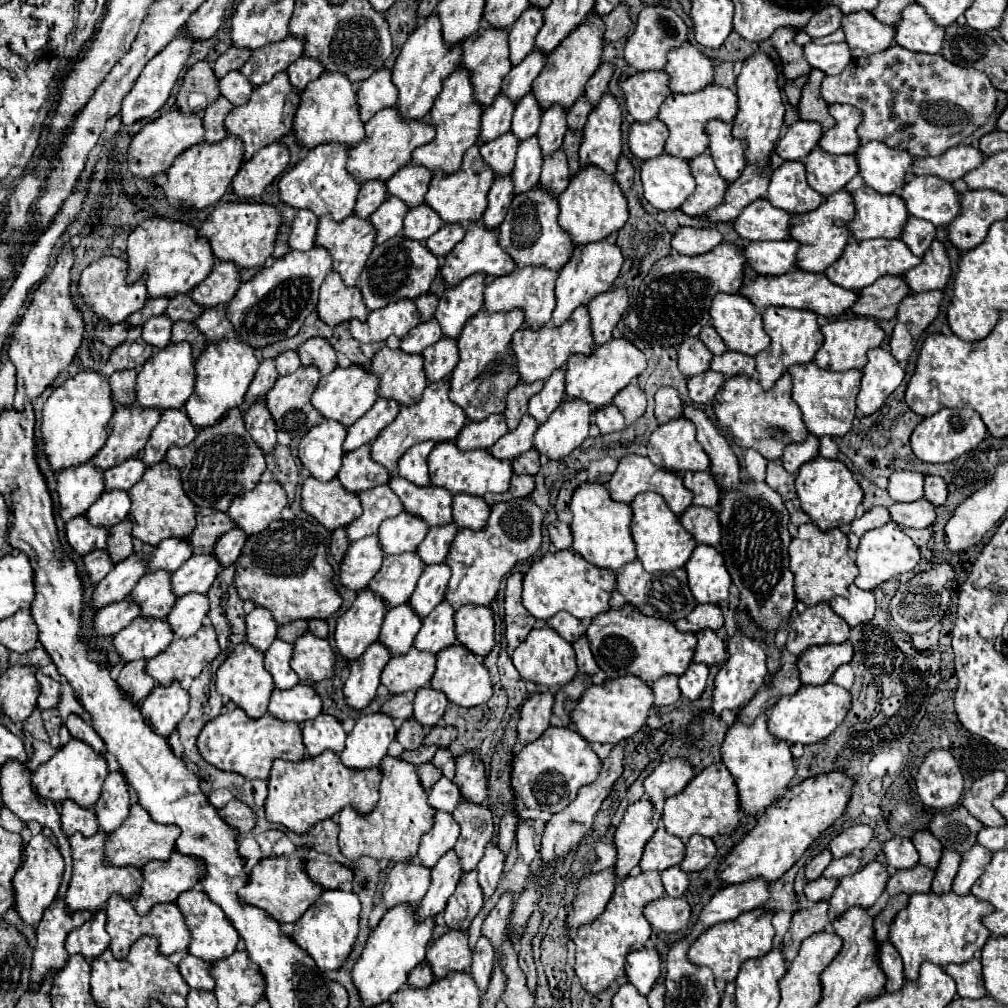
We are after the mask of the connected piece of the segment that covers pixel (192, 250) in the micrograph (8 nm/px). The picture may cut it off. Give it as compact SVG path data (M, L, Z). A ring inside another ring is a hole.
M150 216L140 222L134 232L128 236L128 282L134 282L148 272L148 296L176 296L180 292L190 292L200 284L212 270L216 258L206 238L198 236L198 230L186 222L166 220L162 216Z

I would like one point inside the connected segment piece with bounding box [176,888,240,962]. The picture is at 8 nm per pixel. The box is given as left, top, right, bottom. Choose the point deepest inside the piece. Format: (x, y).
(214, 938)

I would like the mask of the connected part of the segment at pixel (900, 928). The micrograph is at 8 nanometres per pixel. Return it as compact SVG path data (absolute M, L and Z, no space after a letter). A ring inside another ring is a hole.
M930 892L930 894L910 896L906 910L898 912L898 918L894 918L890 926L890 942L902 956L906 980L910 982L918 980L922 962L934 962L946 968L948 964L964 964L970 958L974 958L976 948L982 948L990 938L990 930L982 924L982 918L986 914L992 914L990 902L978 900L972 894L958 896L950 892L950 894L934 896L934 892ZM968 932L976 934L974 942L966 938Z

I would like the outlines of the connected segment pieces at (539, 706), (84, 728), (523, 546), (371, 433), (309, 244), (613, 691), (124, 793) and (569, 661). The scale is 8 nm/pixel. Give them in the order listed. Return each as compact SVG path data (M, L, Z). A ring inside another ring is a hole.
M552 692L532 694L524 702L522 712L520 712L520 722L518 722L518 742L514 750L520 750L528 742L534 742L550 726L552 706L554 706Z
M70 714L68 720L66 720L66 728L70 730L70 734L72 734L74 738L84 740L84 742L90 744L96 752L102 752L102 754L106 752L106 746L104 746L104 742L102 742L102 738L94 732L94 728L92 728L82 716Z
M530 496L512 498L508 502L498 502L492 506L492 514L482 530L460 528L446 564L452 568L452 578L446 588L446 600L458 610L464 604L482 604L488 606L500 588L502 578L520 562L532 558L542 546L542 520L544 512Z
M378 398L376 404L362 418L358 418L348 428L348 436L346 436L346 442L344 442L344 450L346 452L352 452L352 450L360 448L362 444L374 440L380 434L380 430L384 426L388 426L396 418L398 410L400 410L398 402L394 402L390 398Z
M298 210L296 218L292 222L290 232L290 248L292 250L310 250L316 244L316 228L318 228L318 216L312 210Z
M622 676L606 680L602 684L592 684L580 698L578 706L572 710L572 720L578 734L588 742L622 742L632 738L648 720L648 712L654 706L654 692L638 676Z
M114 770L114 772L110 772L110 776L104 782L102 794L98 798L98 808L94 806L100 830L104 830L108 834L114 832L128 818L128 810L130 810L128 784L126 784L122 772Z
M550 626L532 628L530 634L526 636L526 640L514 650L512 662L522 678L536 682L536 684L544 684L548 688L564 686L566 682L570 682L576 676L576 656L574 656L572 644L568 644L564 638L560 638L558 632Z

